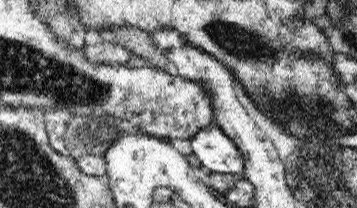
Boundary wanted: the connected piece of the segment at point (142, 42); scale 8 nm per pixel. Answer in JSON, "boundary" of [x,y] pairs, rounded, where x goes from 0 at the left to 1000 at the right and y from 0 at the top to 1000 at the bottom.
{"boundary":[[[333,135],[333,144],[294,144],[283,173],[300,202],[331,207],[339,226],[361,240],[367,260],[381,260],[409,293],[406,308],[434,317],[434,327],[462,327],[468,274],[429,212],[429,192],[389,135]]]}

